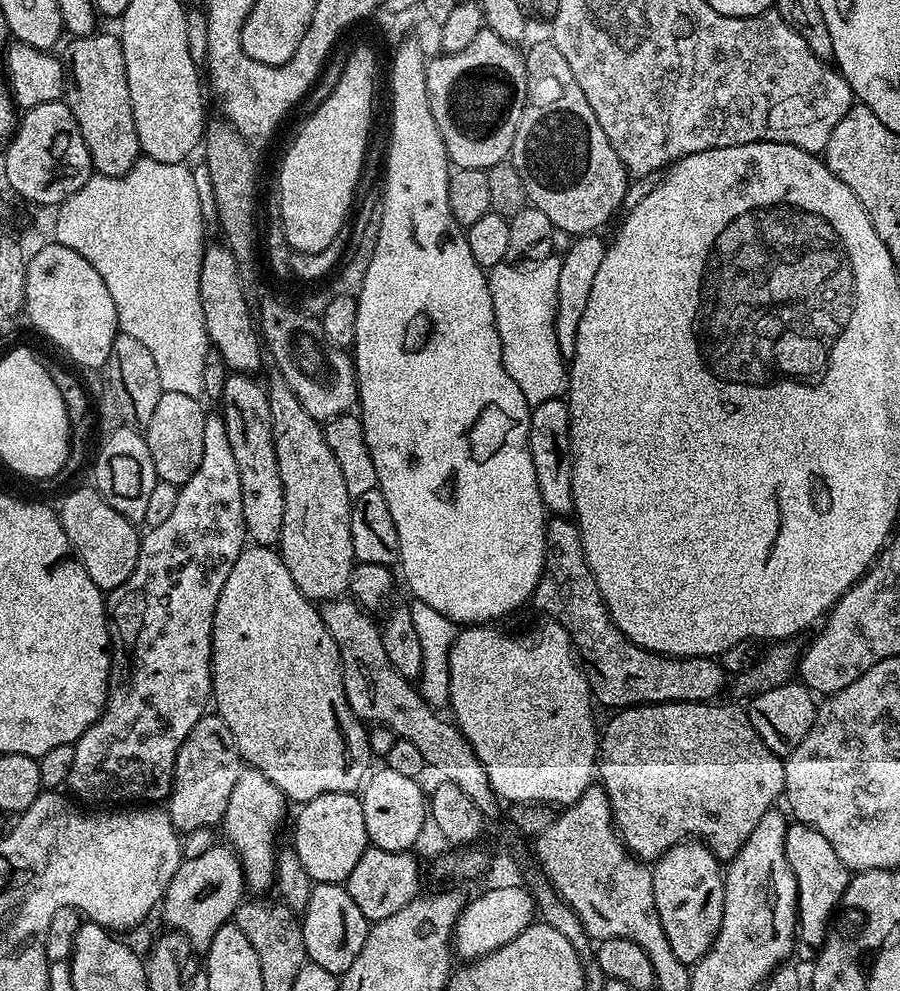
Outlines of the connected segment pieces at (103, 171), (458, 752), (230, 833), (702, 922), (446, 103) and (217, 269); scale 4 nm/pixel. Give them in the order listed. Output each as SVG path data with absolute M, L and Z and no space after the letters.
M103 30L91 36L78 36L71 41L66 55L66 76L70 83L66 88L66 103L82 130L86 150L90 150L93 169L101 176L122 176L141 159L138 130L134 126L134 110L130 106L130 86L126 78L126 58L122 54L119 35Z
M351 598L330 600L320 608L326 630L330 630L330 638L338 646L344 689L352 713L365 725L389 728L397 738L411 742L422 753L425 765L432 762L477 764L480 760L460 729L447 719L444 721L436 713L439 711L420 695L417 685L390 666L380 637L381 625L368 616L371 615Z
M245 767L237 778L226 805L222 829L224 828L224 836L228 839L225 840L227 847L240 857L240 865L244 868L244 883L251 891L253 888L256 891L253 893L256 894L267 893L264 891L273 887L276 878L275 862L278 851L276 839L279 838L280 827L284 824L284 804L286 805L286 797L282 794L282 790L278 790L278 786L274 786L274 782L266 778L266 774L262 774L257 768Z
M695 838L666 850L652 868L654 906L658 906L662 930L666 930L666 938L670 938L674 958L686 965L697 964L710 951L722 926L724 873L721 861Z
M484 28L478 34L478 38L474 38L474 42L470 42L470 46L466 46L466 50L444 52L443 54L433 55L431 59L428 60L426 86L428 87L430 114L434 114L434 122L438 126L438 130L444 139L448 159L456 168L483 168L487 170L493 168L495 164L505 163L505 161L509 159L512 151L512 143L515 138L515 131L518 130L519 119L522 118L523 108L527 104L527 68L524 65L524 59L525 57L522 55L521 49L517 47L517 45L498 38L498 34L494 34L489 28Z
M209 243L200 271L202 318L206 322L209 345L219 352L225 368L236 374L256 374L262 368L262 340L254 323L253 309L252 312L248 309L248 300L238 278L238 262L232 251L223 243Z

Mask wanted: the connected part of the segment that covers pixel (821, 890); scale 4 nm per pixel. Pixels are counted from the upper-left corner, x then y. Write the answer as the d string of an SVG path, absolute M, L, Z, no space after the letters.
M789 823L786 830L786 858L794 870L796 879L796 927L801 945L818 950L828 939L832 916L837 915L840 899L850 879L850 870L838 858L834 846L805 824Z

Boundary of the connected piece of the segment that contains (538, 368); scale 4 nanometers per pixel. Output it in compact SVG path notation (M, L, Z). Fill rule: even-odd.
M553 254L527 266L505 262L487 273L496 329L502 342L502 362L510 378L518 382L518 390L522 390L529 406L559 400L568 390L566 358L558 350L556 337L556 287L561 271L560 256Z

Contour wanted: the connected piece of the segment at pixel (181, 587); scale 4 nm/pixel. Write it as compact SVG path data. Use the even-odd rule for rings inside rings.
M212 414L205 415L204 425L202 426L202 462L198 462L198 470L194 470L194 474L190 478L190 482L179 485L180 493L178 494L178 503L175 504L174 510L170 514L170 518L166 518L166 522L160 523L159 526L148 528L141 535L140 549L138 550L138 562L134 562L134 574L130 574L130 578L126 578L126 582L122 582L122 586L111 589L106 596L106 611L108 613L108 631L110 633L110 651L112 653L112 665L108 671L108 700L104 704L104 713L94 723L85 730L79 738L76 739L74 745L74 766L70 766L70 774L68 775L67 787L72 788L71 795L77 801L84 800L120 800L116 802L164 802L169 799L172 790L172 775L175 770L175 762L178 758L178 750L182 746L182 742L186 738L186 734L190 734L190 730L194 730L194 722L198 722L210 708L212 695L212 619L216 613L218 606L218 598L222 594L222 586L226 586L226 578L230 578L230 570L234 570L234 562L238 562L240 553L246 547L246 533L244 530L244 519L242 518L242 482L238 482L238 462L234 462L234 450L230 450L230 438L226 438L226 426L224 425L223 415Z

